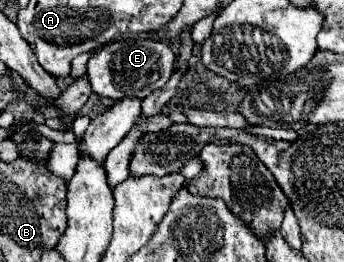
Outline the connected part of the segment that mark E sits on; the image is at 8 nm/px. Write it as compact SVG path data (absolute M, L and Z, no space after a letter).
M131 36L131 38L117 38L111 44L95 50L87 62L87 78L93 92L101 98L123 100L123 98L139 98L143 100L153 90L163 88L173 70L175 70L175 54L173 50L155 40L155 36Z

